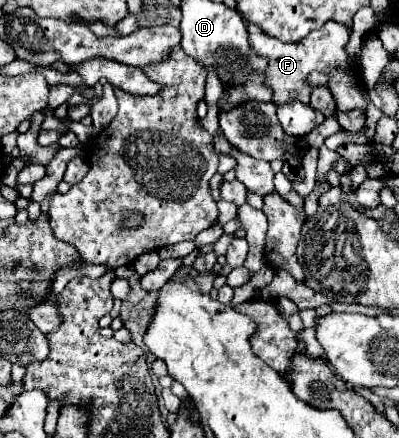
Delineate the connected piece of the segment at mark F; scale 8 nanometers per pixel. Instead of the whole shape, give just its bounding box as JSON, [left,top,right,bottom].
[247,21,367,113]

